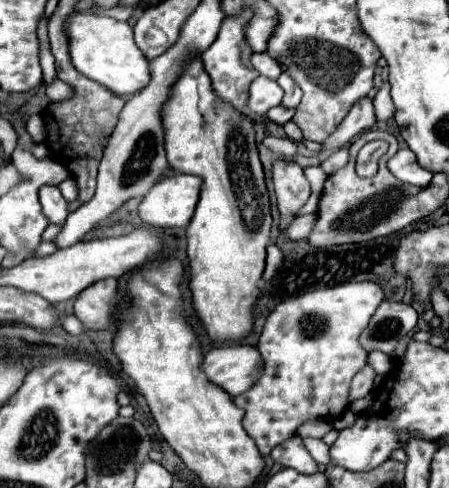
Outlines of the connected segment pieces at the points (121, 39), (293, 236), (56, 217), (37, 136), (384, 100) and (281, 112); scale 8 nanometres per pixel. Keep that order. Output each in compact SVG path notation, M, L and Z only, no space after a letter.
M73 12L65 22L65 34L69 42L71 64L75 66L75 70L79 70L79 74L103 84L105 88L109 88L113 94L119 94L119 96L137 94L149 84L149 62L133 42L133 28L127 22L119 22L109 16L97 16L93 12Z
M309 214L309 216L297 216L285 230L283 236L289 240L305 240L309 236L309 232L315 226L315 216L317 214Z
M41 186L39 190L39 200L43 206L43 214L47 216L49 224L61 224L67 218L67 200L61 196L57 186Z
M31 116L27 122L27 132L35 142L43 142L45 140L45 124L41 116Z
M385 82L383 88L377 92L373 104L375 104L377 120L385 122L385 120L393 118L393 100L391 100L391 96L389 96L389 84L387 84L387 82Z
M275 106L275 108L271 108L271 110L267 112L267 118L269 118L271 122L275 122L275 124L283 126L285 122L289 122L289 120L293 118L293 112L295 112L295 110L291 110L291 108L283 108L283 106Z

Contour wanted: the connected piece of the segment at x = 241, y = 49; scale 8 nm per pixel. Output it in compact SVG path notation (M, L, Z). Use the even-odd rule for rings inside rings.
M243 10L243 14L239 14L237 18L225 18L217 40L201 54L205 70L207 70L207 74L211 74L213 90L217 92L219 98L231 102L235 108L243 108L247 104L249 84L259 76L259 74L255 74L255 68L249 62L251 48L243 42L243 28L249 22L249 18L251 18L251 10Z

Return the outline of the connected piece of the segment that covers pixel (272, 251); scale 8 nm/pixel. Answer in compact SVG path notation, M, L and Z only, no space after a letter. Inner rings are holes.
M275 244L267 246L267 266L263 272L263 280L271 280L275 276L275 272L281 268L283 264L283 254Z

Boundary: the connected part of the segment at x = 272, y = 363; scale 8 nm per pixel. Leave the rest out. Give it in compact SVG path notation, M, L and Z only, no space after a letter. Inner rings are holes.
M343 282L319 290L309 290L301 296L289 298L275 306L267 316L263 332L259 336L259 352L263 354L265 366L257 384L235 396L235 404L245 410L243 428L255 440L259 452L267 456L277 444L291 438L297 428L307 420L335 420L347 408L347 394L351 378L367 364L367 352L359 344L359 334L367 328L377 306L383 302L383 288L375 282Z

